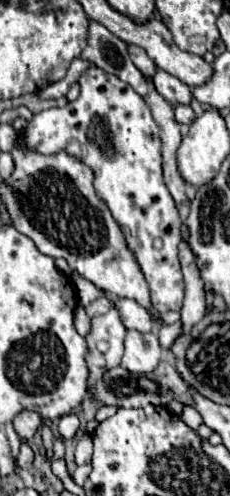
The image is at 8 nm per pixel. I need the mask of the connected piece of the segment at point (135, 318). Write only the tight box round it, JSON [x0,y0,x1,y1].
[113,299,153,333]

